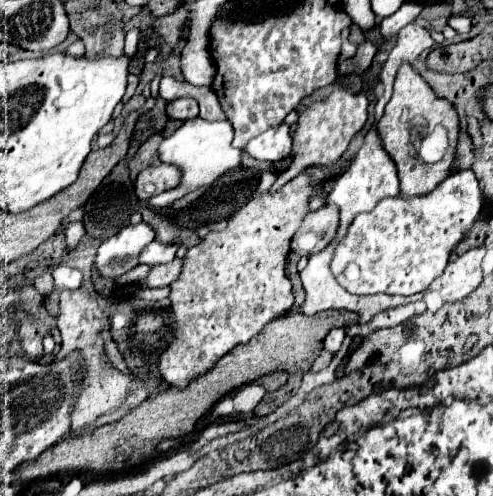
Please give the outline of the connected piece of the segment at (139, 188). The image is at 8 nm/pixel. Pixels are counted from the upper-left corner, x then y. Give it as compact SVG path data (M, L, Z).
M172 164L146 166L138 174L138 178L134 182L136 196L146 202L148 198L152 198L152 196L156 196L156 194L160 194L164 190L170 190L170 188L178 186L180 184L180 176L182 176L182 172L176 166L172 166Z

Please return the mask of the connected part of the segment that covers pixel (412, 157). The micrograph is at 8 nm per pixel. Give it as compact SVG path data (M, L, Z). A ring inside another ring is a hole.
M404 64L404 68L400 68L400 72L396 76L394 96L392 96L392 100L386 106L386 112L384 112L384 116L382 116L380 124L378 124L378 132L382 136L384 148L388 150L392 160L396 162L398 178L400 178L400 196L410 198L410 196L416 196L416 194L420 194L420 196L428 194L442 180L446 180L446 176L452 172L456 140L458 140L458 132L460 132L460 120L456 116L456 108L448 100L436 96L436 92L424 82L424 78L416 70L412 70L412 66L408 66L408 64ZM449 144L450 148L452 148L452 158L447 158L446 156Z

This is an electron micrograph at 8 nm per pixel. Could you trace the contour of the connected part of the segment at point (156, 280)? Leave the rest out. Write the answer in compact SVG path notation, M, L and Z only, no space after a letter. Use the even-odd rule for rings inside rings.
M174 258L172 262L168 264L160 264L160 266L154 266L152 272L148 274L146 278L146 286L150 288L158 288L158 286L170 286L182 272L182 260L180 258Z

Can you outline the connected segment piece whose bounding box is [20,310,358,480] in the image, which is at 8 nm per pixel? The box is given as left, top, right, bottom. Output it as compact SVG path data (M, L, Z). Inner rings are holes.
M326 310L316 316L304 316L296 312L294 316L290 314L290 316L280 316L276 320L270 320L264 332L256 334L248 344L242 344L240 348L234 348L232 352L228 352L224 360L218 360L212 370L192 380L184 390L170 386L164 392L158 392L156 396L144 400L138 408L130 410L118 422L100 426L94 432L86 432L82 436L60 440L58 444L54 444L50 450L42 452L36 458L36 466L22 468L20 478L24 476L26 480L34 480L40 476L80 472L80 470L92 470L92 472L112 472L116 468L128 470L136 466L138 462L150 458L150 454L154 452L156 444L162 438L178 438L192 432L196 420L232 390L244 384L250 384L256 378L276 370L304 376L310 370L312 360L316 360L316 356L324 348L326 334L336 326L346 326L356 322L358 322L358 316L346 310Z

